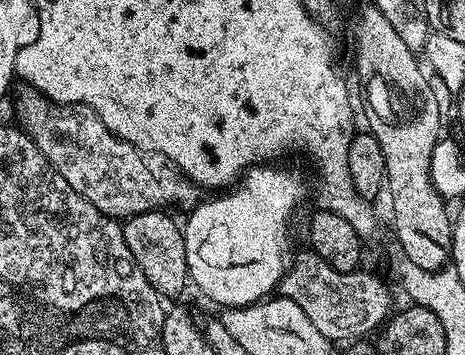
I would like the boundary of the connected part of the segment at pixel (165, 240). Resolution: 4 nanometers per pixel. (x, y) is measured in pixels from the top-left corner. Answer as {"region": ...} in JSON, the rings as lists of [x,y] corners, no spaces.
{"region":[[[166,211],[137,214],[122,225],[124,240],[151,286],[164,299],[179,295],[190,283],[184,229]]]}

